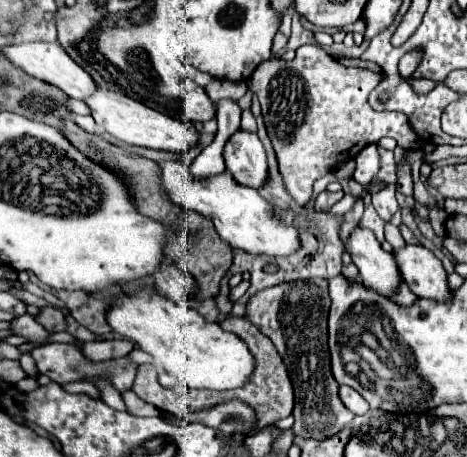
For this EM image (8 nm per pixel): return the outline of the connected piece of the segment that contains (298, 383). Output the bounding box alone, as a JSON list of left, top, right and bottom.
[246,278,354,440]

